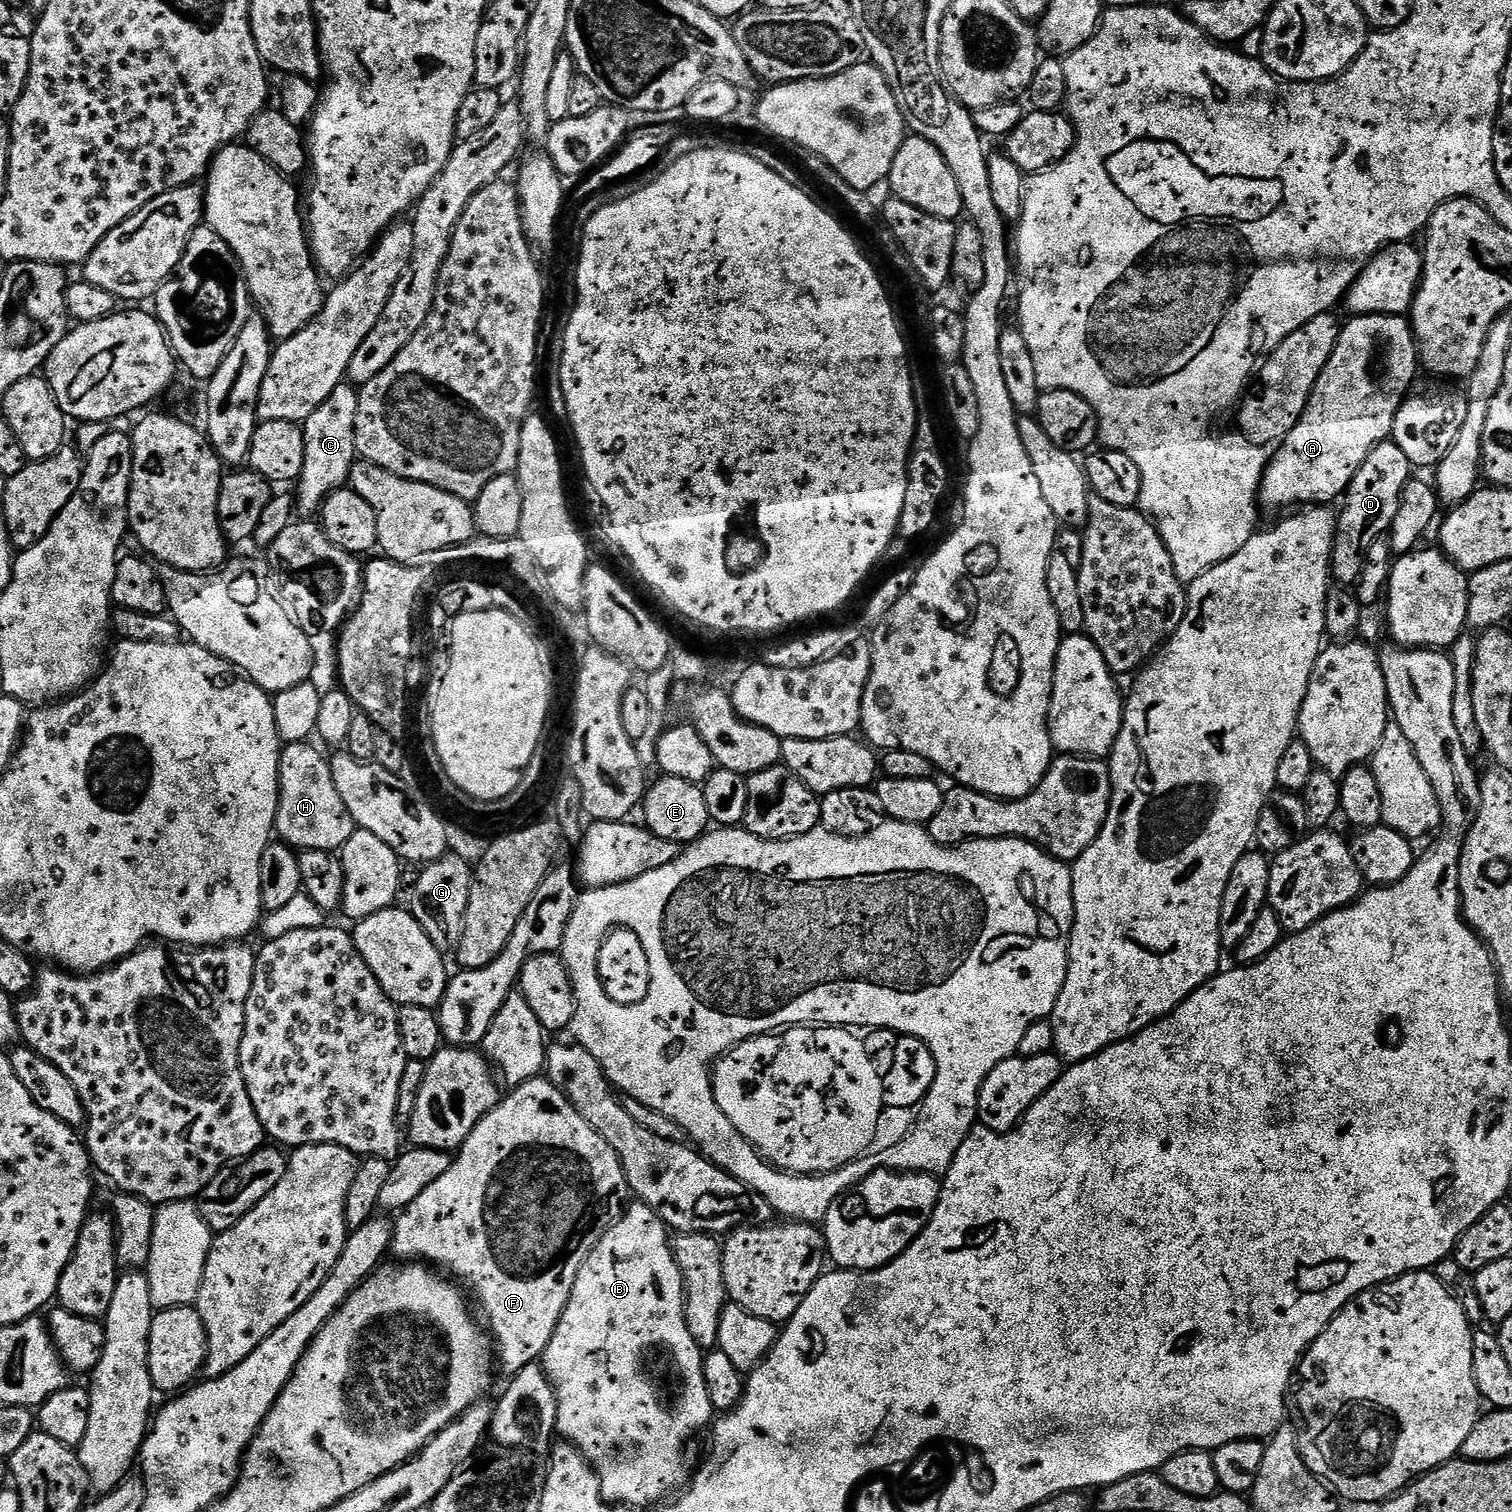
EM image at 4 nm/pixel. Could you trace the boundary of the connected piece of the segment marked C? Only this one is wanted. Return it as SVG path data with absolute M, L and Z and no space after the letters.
M343 382L308 418L303 420L306 462L302 462L302 474L294 484L294 489L296 488L294 508L301 517L315 517L324 507L326 498L351 481L352 466L358 460L356 415L359 401L359 391L351 383Z

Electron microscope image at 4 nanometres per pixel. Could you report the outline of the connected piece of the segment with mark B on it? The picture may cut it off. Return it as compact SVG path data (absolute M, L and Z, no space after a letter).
M633 1203L624 1215L612 1225L611 1230L601 1238L598 1246L592 1248L590 1258L586 1258L582 1270L578 1270L578 1278L574 1278L574 1290L566 1302L566 1310L562 1310L562 1318L554 1330L554 1338L550 1338L550 1346L546 1346L542 1357L542 1367L556 1392L556 1401L558 1402L557 1433L567 1443L573 1444L588 1459L596 1469L596 1473L600 1475L601 1488L613 1501L629 1506L635 1506L635 1504L656 1506L667 1501L673 1494L679 1493L689 1483L688 1443L695 1438L696 1432L702 1431L704 1427L705 1431L714 1420L714 1409L710 1402L710 1394L706 1390L704 1357L705 1353L698 1346L698 1342L694 1342L694 1334L690 1334L690 1330L686 1326L684 1279L672 1253L670 1229L659 1212L644 1203Z

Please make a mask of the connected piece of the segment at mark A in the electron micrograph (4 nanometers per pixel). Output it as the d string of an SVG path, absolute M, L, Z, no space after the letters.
M1407 315L1402 316L1352 316L1349 324L1345 323L1340 329L1340 337L1334 346L1334 354L1330 354L1330 362L1326 362L1326 366L1322 370L1322 374L1318 374L1318 382L1314 382L1314 390L1310 394L1308 404L1304 407L1304 413L1300 421L1294 426L1294 430L1290 430L1290 434L1284 437L1282 443L1271 453L1268 467L1264 470L1264 477L1260 483L1259 503L1264 504L1268 508L1288 508L1284 510L1292 510L1297 506L1328 506L1333 502L1339 501L1344 495L1344 491L1350 486L1350 482L1354 478L1354 474L1358 474L1358 470L1362 466L1362 462L1366 462L1366 454L1370 454L1370 450L1374 446L1378 446L1383 440L1389 439L1392 435L1392 427L1394 426L1395 415L1403 406L1405 397L1409 395L1412 387L1412 379L1418 373L1418 361L1416 359L1416 340L1412 337L1412 325Z

